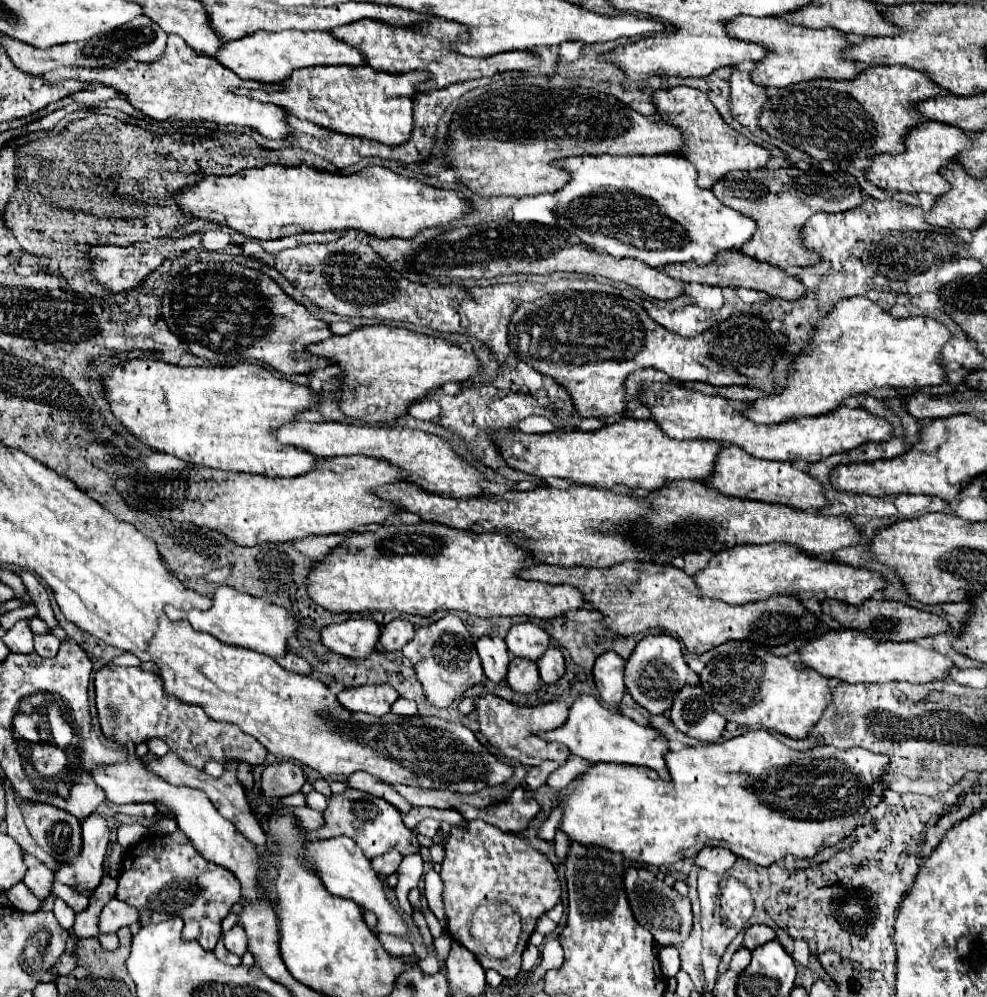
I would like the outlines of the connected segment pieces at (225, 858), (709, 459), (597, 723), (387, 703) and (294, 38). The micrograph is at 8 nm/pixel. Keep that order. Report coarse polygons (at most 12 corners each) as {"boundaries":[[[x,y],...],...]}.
{"boundaries":[[[135,759],[95,767],[117,805],[161,803],[211,863],[259,899],[259,851],[191,787]],[[655,421],[495,435],[541,479],[657,491],[707,481],[723,449]],[[593,695],[541,731],[591,763],[623,763],[669,779],[657,731]],[[389,685],[343,689],[337,699],[349,711],[381,717],[399,695]],[[257,31],[217,61],[279,83],[295,69],[367,65],[331,31]]]}

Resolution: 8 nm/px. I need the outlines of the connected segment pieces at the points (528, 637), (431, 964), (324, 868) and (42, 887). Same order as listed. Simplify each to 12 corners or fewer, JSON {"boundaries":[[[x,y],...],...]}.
{"boundaries":[[[527,621],[505,637],[511,655],[537,661],[549,635]],[[435,955],[419,959],[417,965],[423,973],[439,973],[439,961]],[[349,837],[315,841],[305,861],[329,893],[377,915],[375,935],[409,937],[371,859]],[[33,855],[27,865],[23,883],[43,901],[51,895],[53,871]]]}

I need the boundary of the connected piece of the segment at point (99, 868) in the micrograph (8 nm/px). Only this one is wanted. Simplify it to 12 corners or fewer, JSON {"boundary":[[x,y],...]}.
{"boundary":[[83,819],[83,849],[55,881],[89,895],[103,877],[107,819]]}

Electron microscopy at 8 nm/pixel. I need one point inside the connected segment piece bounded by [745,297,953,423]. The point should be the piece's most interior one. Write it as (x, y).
(859, 347)

